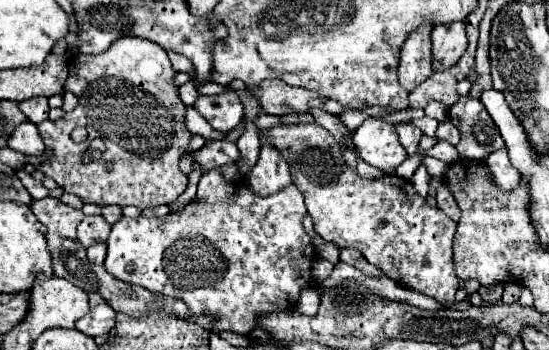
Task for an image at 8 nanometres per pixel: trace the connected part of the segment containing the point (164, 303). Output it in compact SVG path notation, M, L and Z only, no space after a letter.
M52 196L42 198L42 200L34 200L30 208L36 214L36 218L46 226L46 242L48 242L48 248L50 248L50 254L52 254L52 268L54 268L56 276L62 276L62 278L74 282L76 286L80 286L80 288L84 288L88 292L98 292L116 312L138 316L138 314L142 314L148 308L160 308L160 310L172 312L174 316L182 316L182 318L194 320L200 326L204 326L206 330L212 328L212 324L210 324L212 318L210 316L194 316L194 314L190 314L190 310L186 308L184 302L174 300L170 296L152 294L152 292L148 292L142 286L134 286L134 284L126 284L122 280L116 280L114 276L110 276L104 270L104 266L90 264L90 260L86 258L86 248L82 248L82 244L78 244L78 238L76 238L76 226L84 218L82 210L76 210L76 208L64 204L60 198L52 198Z

